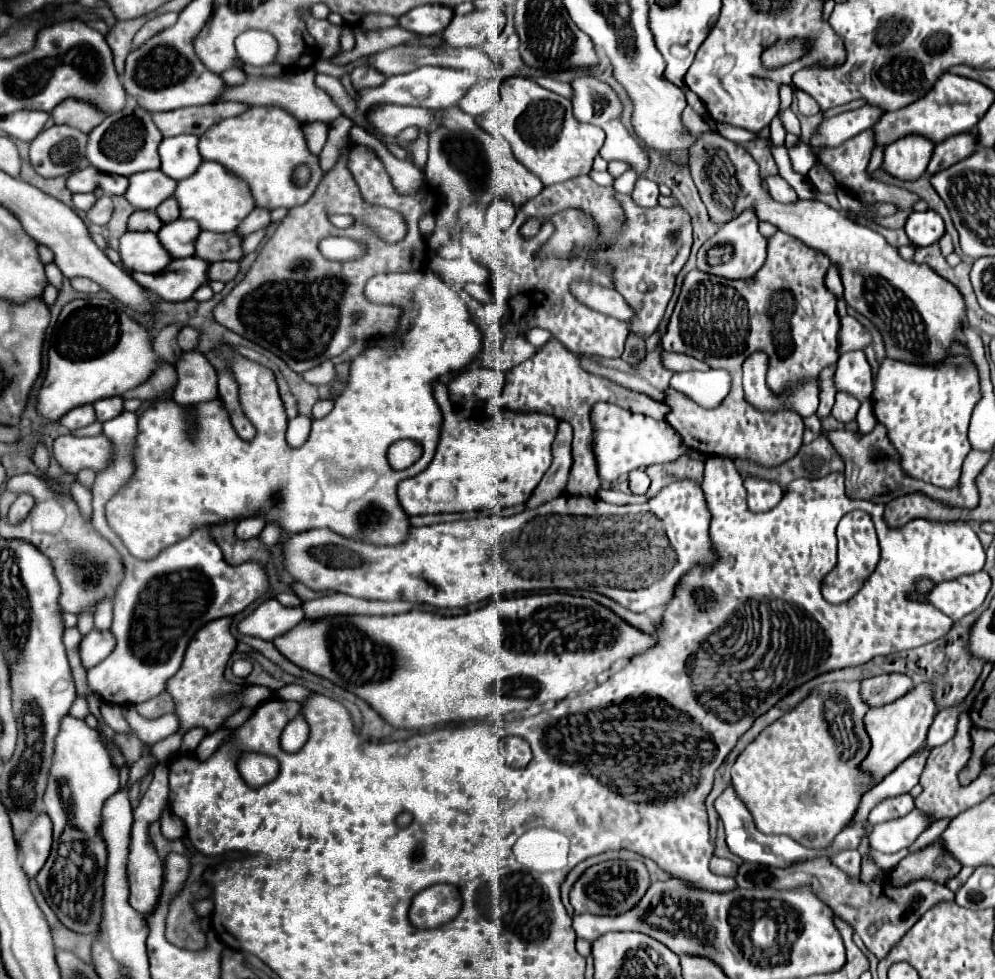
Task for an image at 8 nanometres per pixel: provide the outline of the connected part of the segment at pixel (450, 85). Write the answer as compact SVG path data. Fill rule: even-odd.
M423 66L423 68L407 72L407 74L389 76L377 88L359 90L358 110L359 112L365 112L367 106L373 106L375 102L381 102L381 104L405 104L405 106L421 106L421 108L431 108L431 110L443 110L443 108L457 106L457 102L467 94L467 90L473 84L475 84L475 76L471 72Z

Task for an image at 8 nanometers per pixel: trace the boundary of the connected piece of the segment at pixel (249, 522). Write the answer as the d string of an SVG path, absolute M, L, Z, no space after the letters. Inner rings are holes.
M245 518L239 522L239 538L241 540L251 540L257 538L257 534L265 528L263 518Z

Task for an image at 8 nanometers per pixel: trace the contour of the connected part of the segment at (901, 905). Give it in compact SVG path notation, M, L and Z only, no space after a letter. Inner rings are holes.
M871 852L871 860L881 868L881 876L875 884L865 884L859 880L849 880L845 876L845 872L841 872L835 864L827 862L827 858L815 858L809 862L801 862L801 864L791 864L789 868L769 868L769 866L761 866L761 864L751 864L751 862L743 862L737 870L737 864L733 864L731 860L723 860L713 856L711 858L711 870L715 874L725 874L725 876L735 876L737 886L739 888L793 888L799 884L809 884L815 894L819 894L819 898L823 898L823 902L827 906L833 908L835 916L843 918L847 924L853 926L853 930L861 936L863 944L869 948L869 952L873 952L877 958L883 958L891 946L903 938L903 934L931 908L937 906L939 902L955 902L955 894L965 882L967 878L973 874L973 868L961 868L961 872L951 878L947 882L947 886L931 882L931 880L919 880L919 882L911 882L909 886L903 888L895 888L889 880L889 872L899 864L899 860L903 860L909 852L895 852L895 854L883 854L883 852Z

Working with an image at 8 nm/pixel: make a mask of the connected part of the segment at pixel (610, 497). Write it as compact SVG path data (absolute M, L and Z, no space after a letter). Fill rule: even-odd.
M601 488L597 492L597 496L605 502L611 502L611 504L639 504L639 502L647 502L647 496L635 496L635 494L623 494L623 492L617 492L617 490L605 490Z

